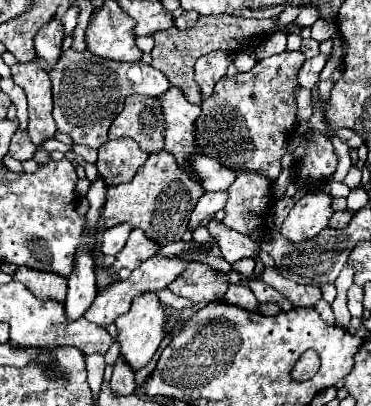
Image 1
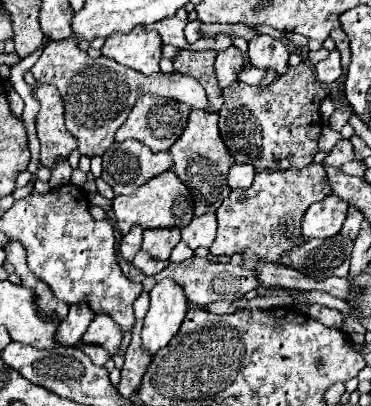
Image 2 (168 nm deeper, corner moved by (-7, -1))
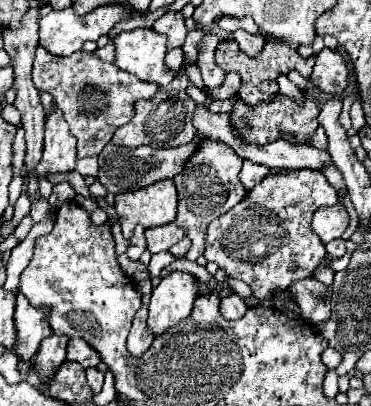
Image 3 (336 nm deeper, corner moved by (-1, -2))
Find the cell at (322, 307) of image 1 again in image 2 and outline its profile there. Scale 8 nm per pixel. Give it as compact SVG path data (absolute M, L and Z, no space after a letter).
M310 305L308 315L310 315L312 319L324 323L326 327L342 329L342 323L344 323L344 315L342 315L338 309L328 309L328 307L324 307L324 305Z

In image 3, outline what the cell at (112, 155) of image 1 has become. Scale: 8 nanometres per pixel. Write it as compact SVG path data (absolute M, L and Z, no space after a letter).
M196 136L186 146L166 148L166 150L156 150L156 148L150 148L150 146L122 148L122 146L116 146L116 144L110 142L110 144L104 146L104 150L98 156L98 162L100 162L98 180L108 188L108 192L122 194L126 190L138 190L138 188L150 186L158 180L174 178L178 172L182 172L182 164L186 164L186 160L190 160L190 156L198 150L200 142L202 142L202 136Z

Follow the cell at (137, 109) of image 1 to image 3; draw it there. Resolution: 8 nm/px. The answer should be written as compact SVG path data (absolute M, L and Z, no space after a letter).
M160 90L152 98L136 100L134 118L116 130L112 142L118 146L128 146L128 148L140 148L140 146L174 148L174 146L188 144L196 136L196 128L192 124L194 108L196 108L196 104L186 92Z

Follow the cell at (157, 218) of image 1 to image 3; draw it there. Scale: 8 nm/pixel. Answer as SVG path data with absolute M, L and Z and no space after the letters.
M160 180L134 192L118 194L114 208L120 216L122 234L130 240L138 224L148 229L176 220L176 186L172 180Z

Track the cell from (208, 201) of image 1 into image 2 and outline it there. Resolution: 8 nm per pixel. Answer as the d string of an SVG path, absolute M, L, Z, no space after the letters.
M214 211L194 217L192 223L182 229L182 241L186 241L192 249L210 247L214 237L216 237L216 213Z

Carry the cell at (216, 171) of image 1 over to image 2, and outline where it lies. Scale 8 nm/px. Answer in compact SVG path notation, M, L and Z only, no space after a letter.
M232 165L228 171L228 185L232 189L248 189L252 185L256 169L252 165Z

